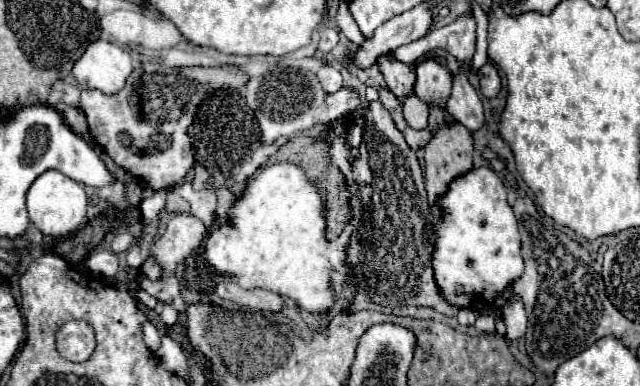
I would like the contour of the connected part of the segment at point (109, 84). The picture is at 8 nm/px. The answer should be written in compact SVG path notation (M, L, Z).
M92 41L72 69L76 81L84 89L98 89L106 95L118 93L132 73L128 51L108 41Z

